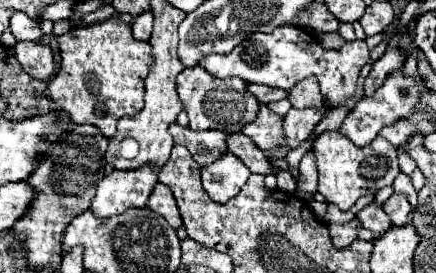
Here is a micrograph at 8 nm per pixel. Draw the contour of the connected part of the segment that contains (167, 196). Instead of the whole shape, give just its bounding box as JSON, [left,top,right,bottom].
[146,183,182,229]

